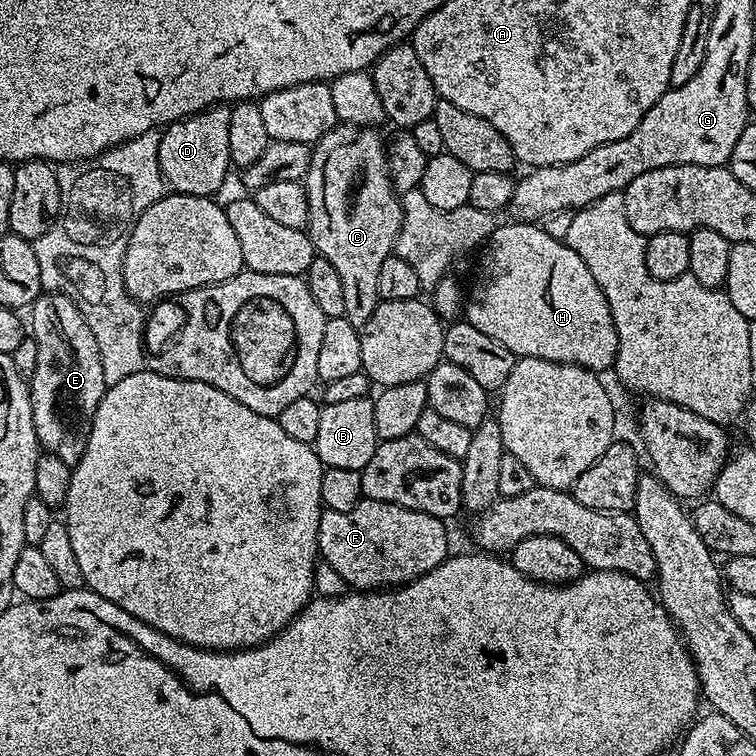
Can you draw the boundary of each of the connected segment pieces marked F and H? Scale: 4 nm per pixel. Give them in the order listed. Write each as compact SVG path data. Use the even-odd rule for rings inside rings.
M361 498L354 510L324 510L318 522L318 556L334 566L352 590L387 590L416 580L448 559L445 521L390 502Z
M507 223L502 225L501 228L493 227L486 241L488 253L485 254L484 265L480 268L481 288L477 292L469 291L466 296L466 319L468 324L476 327L477 330L482 330L482 334L487 334L489 338L502 342L502 346L506 346L506 350L513 352L517 358L533 356L534 358L542 358L559 364L577 364L597 374L603 373L603 368L611 369L615 365L616 355L618 354L618 330L614 330L614 318L610 314L606 294L602 294L598 282L594 282L594 274L590 274L586 262L582 262L582 258L578 258L578 254L574 254L574 250L570 250L570 246L564 243L563 240L551 237L546 228L539 223Z

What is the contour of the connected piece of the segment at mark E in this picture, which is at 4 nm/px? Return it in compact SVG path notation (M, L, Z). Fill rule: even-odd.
M45 291L30 305L31 312L30 336L38 346L38 366L34 366L30 377L36 439L40 441L40 447L47 455L57 456L62 462L75 466L86 450L92 419L98 410L98 402L102 402L106 391L102 374L102 358L98 354L98 342L94 342L94 334L90 331L90 326L86 326L86 318L78 310L78 306L71 298L60 292Z

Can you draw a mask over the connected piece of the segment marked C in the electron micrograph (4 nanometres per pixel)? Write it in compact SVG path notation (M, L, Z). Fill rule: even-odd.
M337 123L313 147L310 170L302 181L308 199L308 237L312 239L318 255L326 258L326 262L330 262L330 266L334 266L338 273L346 305L344 317L358 329L363 329L364 324L370 322L370 314L374 314L376 305L381 301L378 294L378 273L382 262L393 255L402 226L400 196L388 177L386 140L378 133L376 128Z

